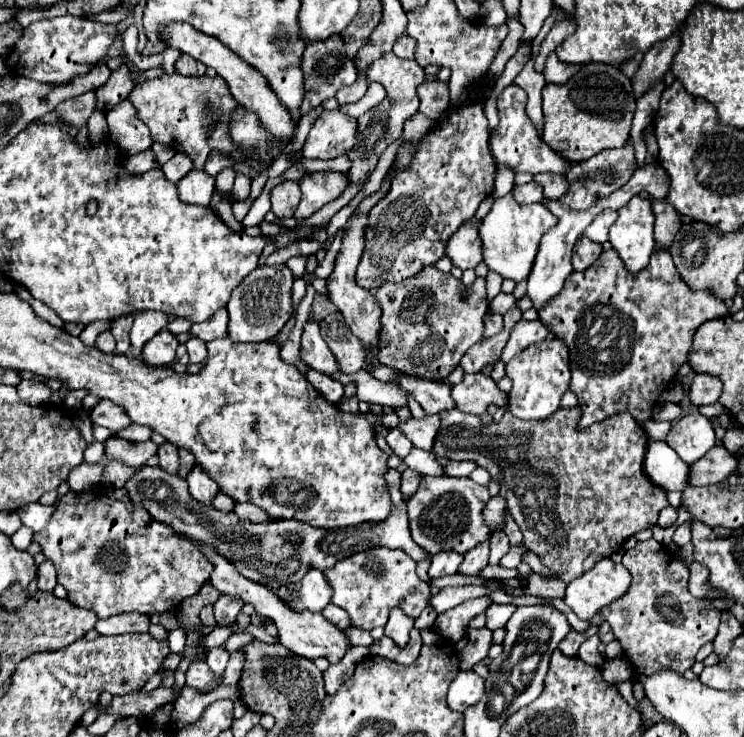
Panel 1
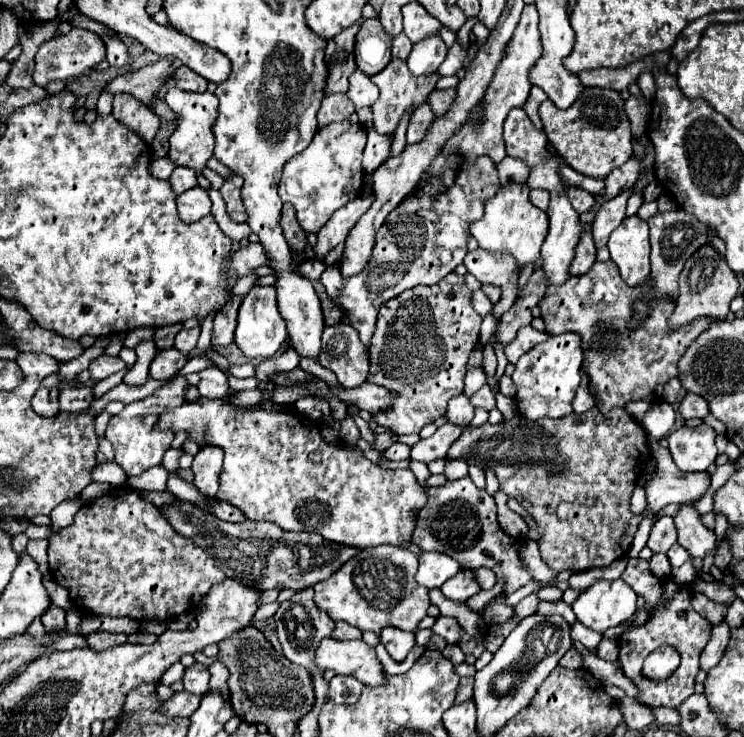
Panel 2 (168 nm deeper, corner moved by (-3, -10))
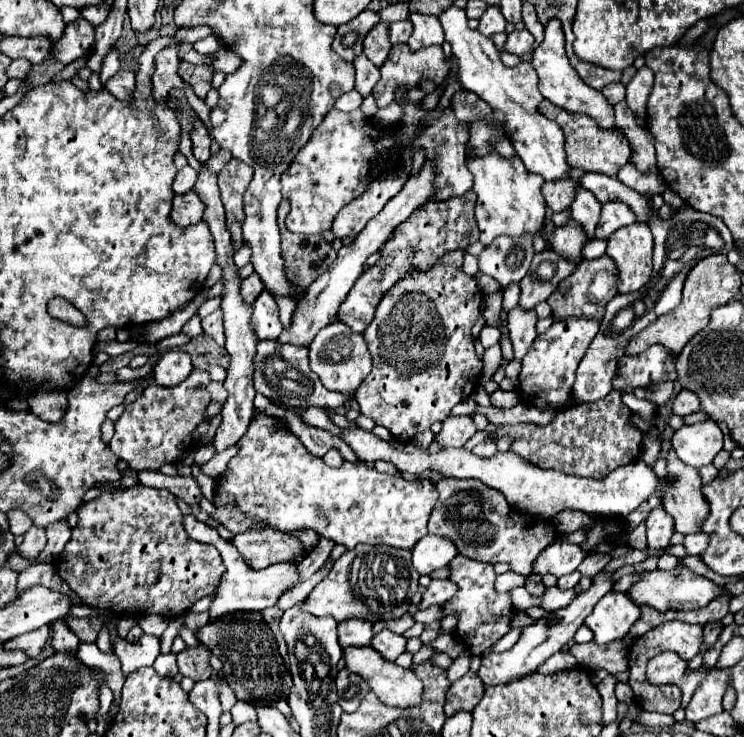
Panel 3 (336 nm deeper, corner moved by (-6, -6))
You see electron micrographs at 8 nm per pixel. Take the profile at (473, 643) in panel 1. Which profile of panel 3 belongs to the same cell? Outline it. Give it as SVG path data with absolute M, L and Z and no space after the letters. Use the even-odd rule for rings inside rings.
M468 671L462 679L454 681L450 685L450 689L446 691L446 705L444 705L444 711L446 715L454 715L456 711L468 711L472 713L474 707L480 703L484 695L484 687L482 687L482 681L476 673Z

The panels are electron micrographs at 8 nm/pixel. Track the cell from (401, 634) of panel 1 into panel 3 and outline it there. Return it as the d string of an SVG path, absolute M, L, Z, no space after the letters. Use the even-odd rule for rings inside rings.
M382 629L372 637L370 647L374 647L386 661L396 661L396 657L406 649L406 639L388 629Z

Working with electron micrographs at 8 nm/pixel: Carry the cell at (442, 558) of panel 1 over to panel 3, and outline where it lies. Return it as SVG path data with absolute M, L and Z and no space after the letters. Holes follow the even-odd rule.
M426 535L412 549L412 565L420 575L430 575L434 569L448 567L450 559L458 555L458 549L450 539L440 535Z

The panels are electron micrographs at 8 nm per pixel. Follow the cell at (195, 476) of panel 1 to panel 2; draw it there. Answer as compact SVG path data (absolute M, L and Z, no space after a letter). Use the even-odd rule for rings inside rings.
M203 447L195 457L193 457L193 473L195 481L193 485L207 497L213 497L219 489L219 471L223 465L223 451L217 447Z

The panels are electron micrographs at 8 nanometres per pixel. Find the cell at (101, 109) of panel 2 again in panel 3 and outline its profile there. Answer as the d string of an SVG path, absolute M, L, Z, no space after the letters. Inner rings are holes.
M112 47L110 49L110 53L104 57L104 61L102 61L102 69L100 69L100 81L102 83L106 83L116 71L120 69L120 61L118 61L118 49L116 47Z

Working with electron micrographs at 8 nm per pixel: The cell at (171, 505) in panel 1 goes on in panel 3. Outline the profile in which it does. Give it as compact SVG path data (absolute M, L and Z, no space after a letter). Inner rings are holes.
M254 529L234 537L234 547L242 553L244 561L252 569L266 569L268 565L294 561L298 555L306 555L298 539L278 529Z

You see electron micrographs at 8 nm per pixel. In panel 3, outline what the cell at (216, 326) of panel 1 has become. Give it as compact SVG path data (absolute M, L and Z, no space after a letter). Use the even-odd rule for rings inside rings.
M252 273L250 277L246 277L246 279L242 281L242 299L244 299L244 303L252 305L254 299L256 299L262 291L264 291L264 283L262 283L262 279L258 277L258 273Z

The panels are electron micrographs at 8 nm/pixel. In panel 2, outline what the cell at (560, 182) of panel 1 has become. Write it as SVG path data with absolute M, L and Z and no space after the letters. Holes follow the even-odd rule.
M567 187L565 189L565 195L569 197L573 209L577 213L583 213L583 211L589 211L593 207L593 195L587 193L585 189L575 189L575 187Z

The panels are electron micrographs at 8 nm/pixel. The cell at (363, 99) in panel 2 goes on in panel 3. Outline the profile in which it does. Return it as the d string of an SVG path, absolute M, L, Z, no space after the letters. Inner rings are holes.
M360 55L358 59L354 59L354 67L356 67L356 91L366 97L374 85L378 83L380 79L380 71L374 63L368 61L366 55Z

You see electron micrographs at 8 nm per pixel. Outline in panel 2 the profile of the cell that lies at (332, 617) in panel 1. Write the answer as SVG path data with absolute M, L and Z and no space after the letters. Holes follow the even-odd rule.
M339 621L333 629L333 639L361 639L361 631L357 627L351 627L349 623Z

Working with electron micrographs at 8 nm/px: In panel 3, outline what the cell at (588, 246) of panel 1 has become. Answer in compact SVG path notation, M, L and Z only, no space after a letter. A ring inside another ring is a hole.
M568 219L566 225L552 229L552 233L548 235L548 241L550 241L550 249L556 251L560 257L564 257L572 263L578 263L578 261L582 261L582 253L580 253L582 245L588 239L586 239L586 233L580 227L580 223L574 219Z

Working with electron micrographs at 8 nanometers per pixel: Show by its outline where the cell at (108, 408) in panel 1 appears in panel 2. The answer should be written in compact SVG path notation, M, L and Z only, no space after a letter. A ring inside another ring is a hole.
M177 375L173 381L169 381L167 385L163 385L153 395L149 395L149 397L145 397L141 401L125 405L125 409L119 415L113 415L109 419L105 437L113 443L115 463L119 463L123 467L123 471L127 473L127 477L139 475L145 469L161 463L165 451L169 449L169 445L173 441L173 433L153 431L153 423L157 421L159 413L163 413L169 407L179 407L179 403L185 401L185 387L187 387L187 379L181 377L181 375Z

